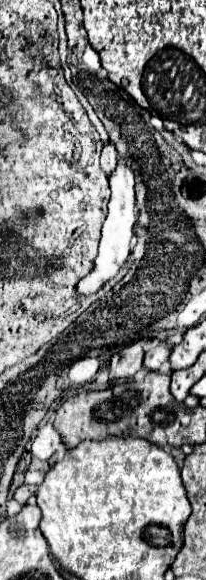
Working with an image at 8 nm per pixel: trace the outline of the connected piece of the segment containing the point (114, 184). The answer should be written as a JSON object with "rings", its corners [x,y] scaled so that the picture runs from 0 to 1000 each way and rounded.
{"rings":[[[578,274],[568,291],[539,298],[529,305],[529,322],[539,322],[539,343],[529,343],[529,367],[519,378],[500,384],[490,395],[490,416],[481,416],[481,440],[451,453],[442,471],[413,478],[413,484],[374,488],[374,505],[383,509],[461,509],[529,481],[549,481],[587,460],[607,457],[607,450],[626,447],[636,436],[636,412],[646,412],[646,391],[665,381],[665,360],[655,360],[655,298],[636,295],[636,288],[607,284],[597,274]]]}

